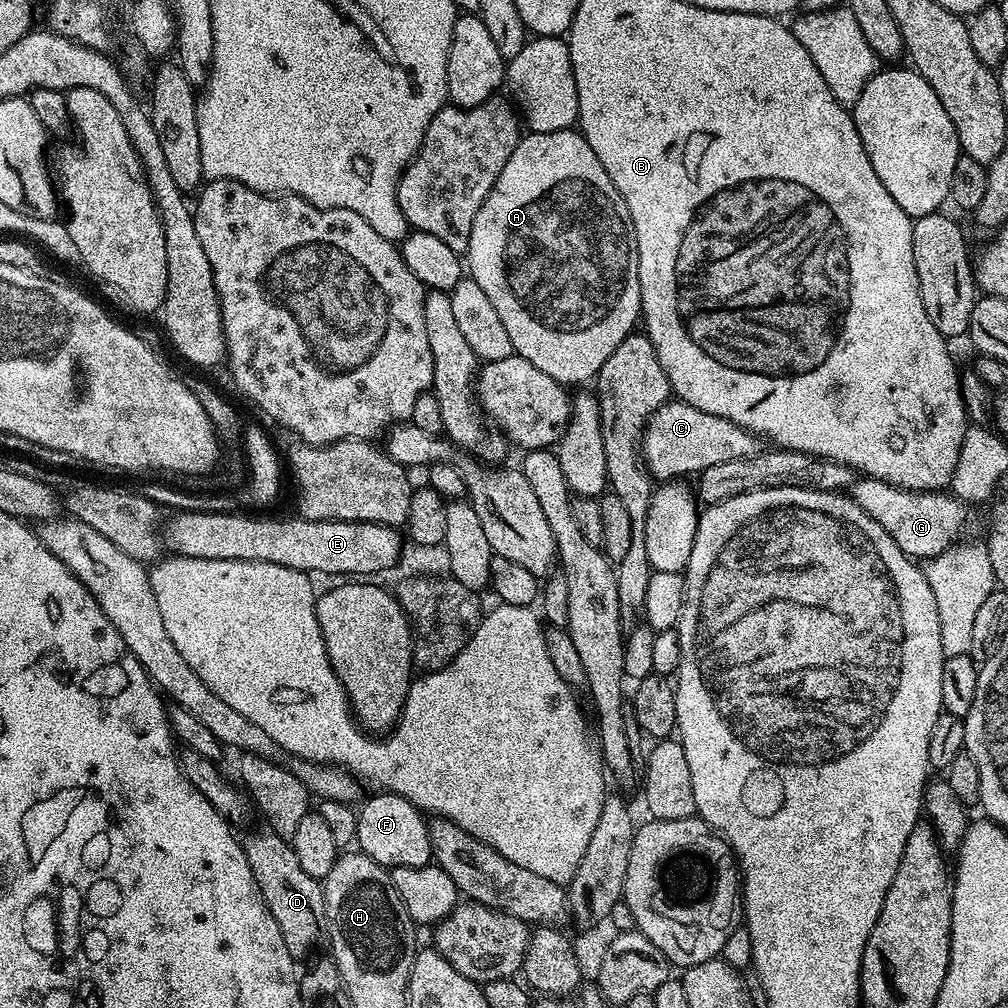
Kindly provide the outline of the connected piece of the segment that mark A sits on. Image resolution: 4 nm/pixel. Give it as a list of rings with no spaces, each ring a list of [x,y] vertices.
[[[558,130],[557,132],[529,131],[527,134],[521,135],[514,154],[510,154],[506,166],[502,166],[502,174],[498,174],[498,182],[494,182],[486,202],[482,202],[482,210],[478,210],[478,218],[474,218],[474,230],[470,230],[470,242],[466,253],[466,272],[474,282],[478,282],[478,286],[482,286],[482,290],[486,293],[486,298],[490,298],[490,302],[494,305],[494,310],[498,310],[498,318],[502,318],[502,326],[506,326],[506,334],[510,334],[513,353],[526,358],[526,362],[530,362],[530,366],[538,366],[538,370],[542,370],[542,374],[550,374],[550,378],[554,378],[565,386],[573,386],[572,384],[582,384],[578,386],[587,385],[584,383],[587,380],[589,383],[596,377],[598,370],[602,370],[602,362],[606,362],[606,358],[610,358],[610,354],[614,354],[614,350],[618,350],[618,346],[622,346],[622,342],[627,336],[633,335],[635,328],[632,327],[635,324],[637,327],[638,321],[642,316],[640,311],[640,279],[638,278],[638,242],[636,241],[634,222],[630,218],[630,210],[626,206],[622,194],[618,194],[614,182],[610,182],[610,174],[606,174],[606,169],[602,167],[602,162],[598,162],[598,154],[594,154],[594,150],[590,150],[590,142],[586,142],[586,138],[579,130]]]

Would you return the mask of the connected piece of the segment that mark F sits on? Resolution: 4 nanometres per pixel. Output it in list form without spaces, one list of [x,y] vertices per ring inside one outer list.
[[[377,791],[366,800],[359,805],[356,813],[356,844],[359,851],[389,870],[398,866],[426,866],[433,863],[429,821],[421,809],[393,792]]]

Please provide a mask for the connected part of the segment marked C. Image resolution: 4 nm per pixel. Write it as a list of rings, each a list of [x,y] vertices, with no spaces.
[[[679,398],[669,399],[668,403],[662,405],[653,416],[648,418],[648,425],[644,428],[644,438],[640,441],[640,451],[644,453],[644,464],[648,467],[648,471],[652,473],[653,477],[660,482],[672,482],[677,478],[688,478],[684,476],[690,475],[691,472],[693,472],[693,474],[702,473],[710,466],[719,466],[721,462],[735,462],[738,458],[754,458],[756,454],[761,451],[761,448],[762,444],[756,433],[748,432],[742,426],[730,422],[730,418],[718,418],[718,414],[706,414],[706,410],[698,410],[698,406],[690,406]]]

